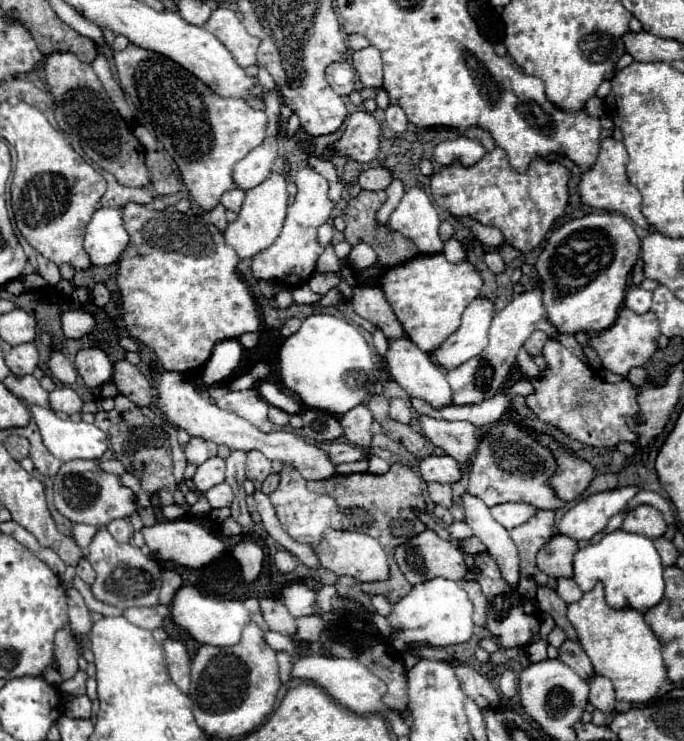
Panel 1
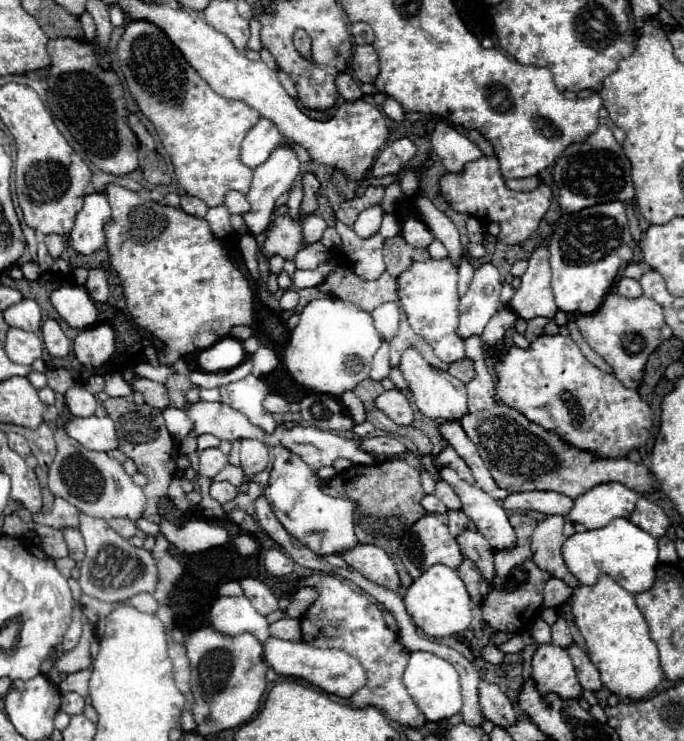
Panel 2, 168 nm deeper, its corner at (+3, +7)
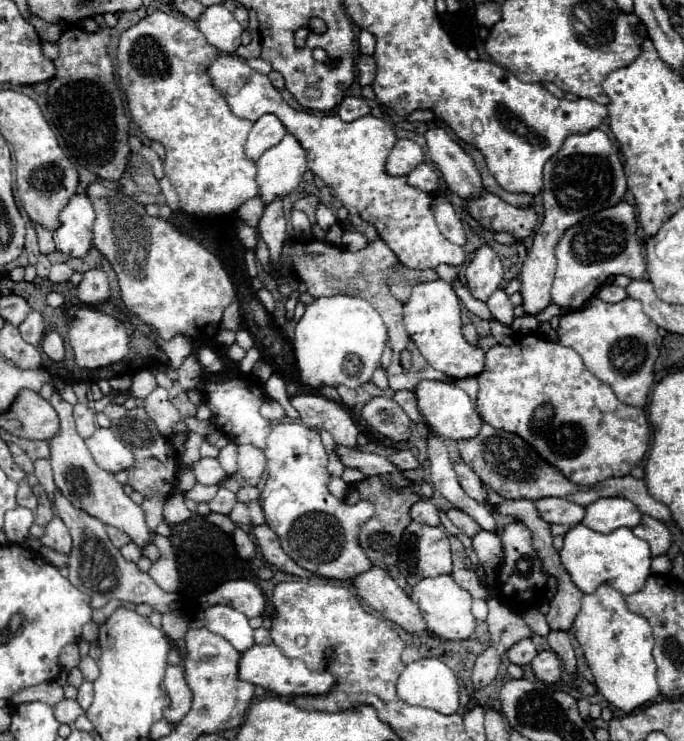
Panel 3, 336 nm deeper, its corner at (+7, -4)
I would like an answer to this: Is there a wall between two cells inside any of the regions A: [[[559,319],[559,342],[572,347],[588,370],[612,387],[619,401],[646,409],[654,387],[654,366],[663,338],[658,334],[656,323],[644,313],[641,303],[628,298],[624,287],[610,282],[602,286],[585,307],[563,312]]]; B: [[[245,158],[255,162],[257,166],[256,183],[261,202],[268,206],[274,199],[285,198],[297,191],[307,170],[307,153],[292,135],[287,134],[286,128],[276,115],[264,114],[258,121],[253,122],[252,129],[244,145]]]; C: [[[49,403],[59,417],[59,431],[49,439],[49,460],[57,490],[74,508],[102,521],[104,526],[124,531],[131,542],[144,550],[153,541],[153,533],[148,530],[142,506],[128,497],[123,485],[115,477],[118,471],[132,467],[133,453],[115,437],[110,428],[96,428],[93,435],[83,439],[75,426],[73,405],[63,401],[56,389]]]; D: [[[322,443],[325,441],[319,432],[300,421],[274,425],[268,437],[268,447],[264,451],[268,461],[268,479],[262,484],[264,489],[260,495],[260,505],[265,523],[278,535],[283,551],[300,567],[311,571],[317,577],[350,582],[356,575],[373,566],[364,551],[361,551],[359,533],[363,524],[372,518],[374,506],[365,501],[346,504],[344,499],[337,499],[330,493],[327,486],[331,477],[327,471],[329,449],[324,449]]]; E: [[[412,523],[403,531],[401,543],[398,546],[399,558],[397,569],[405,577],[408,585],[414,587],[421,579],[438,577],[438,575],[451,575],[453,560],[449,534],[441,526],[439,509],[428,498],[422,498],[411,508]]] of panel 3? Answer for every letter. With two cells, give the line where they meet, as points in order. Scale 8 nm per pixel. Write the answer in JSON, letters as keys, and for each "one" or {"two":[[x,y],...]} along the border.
{"A":{"two":[[596,296],[608,302],[617,302],[627,298]]},"B":{"two":[[286,133],[274,146],[270,146],[257,159],[257,162]]},"C":{"two":[[85,439],[84,444],[93,460],[105,470],[115,473]]},"D":"one","E":{"two":[[413,521],[427,524],[440,526]]}}

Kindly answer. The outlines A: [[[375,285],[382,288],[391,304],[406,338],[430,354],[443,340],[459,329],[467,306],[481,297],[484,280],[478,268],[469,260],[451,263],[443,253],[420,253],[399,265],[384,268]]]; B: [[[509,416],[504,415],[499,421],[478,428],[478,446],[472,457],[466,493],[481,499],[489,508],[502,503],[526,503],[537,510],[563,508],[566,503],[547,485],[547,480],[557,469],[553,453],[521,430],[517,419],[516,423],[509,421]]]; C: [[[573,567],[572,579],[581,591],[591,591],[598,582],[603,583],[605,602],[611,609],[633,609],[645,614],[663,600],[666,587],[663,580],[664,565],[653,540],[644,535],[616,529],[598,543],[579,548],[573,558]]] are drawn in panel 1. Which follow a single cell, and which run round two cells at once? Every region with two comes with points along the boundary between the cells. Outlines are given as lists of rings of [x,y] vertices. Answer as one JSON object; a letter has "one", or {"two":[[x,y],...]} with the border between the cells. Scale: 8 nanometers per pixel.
{"A":"one","B":"one","C":"one"}

